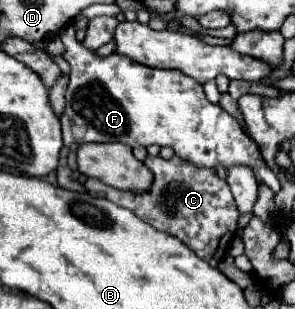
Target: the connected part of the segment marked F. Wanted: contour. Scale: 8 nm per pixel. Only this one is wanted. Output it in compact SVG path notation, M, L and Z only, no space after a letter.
M67 24L59 30L59 38L65 44L65 60L71 64L69 74L69 86L67 86L67 106L65 116L61 116L65 146L71 142L85 144L85 142L123 142L129 146L169 146L175 150L175 154L197 168L225 168L231 166L249 166L253 168L259 182L269 186L273 192L279 190L279 180L271 172L271 168L265 164L257 144L243 132L241 124L227 114L219 104L211 104L203 92L203 86L197 80L191 80L179 70L157 70L143 64L133 62L127 56L111 54L107 58L99 58L93 54L93 50L87 50L77 38L73 24Z

